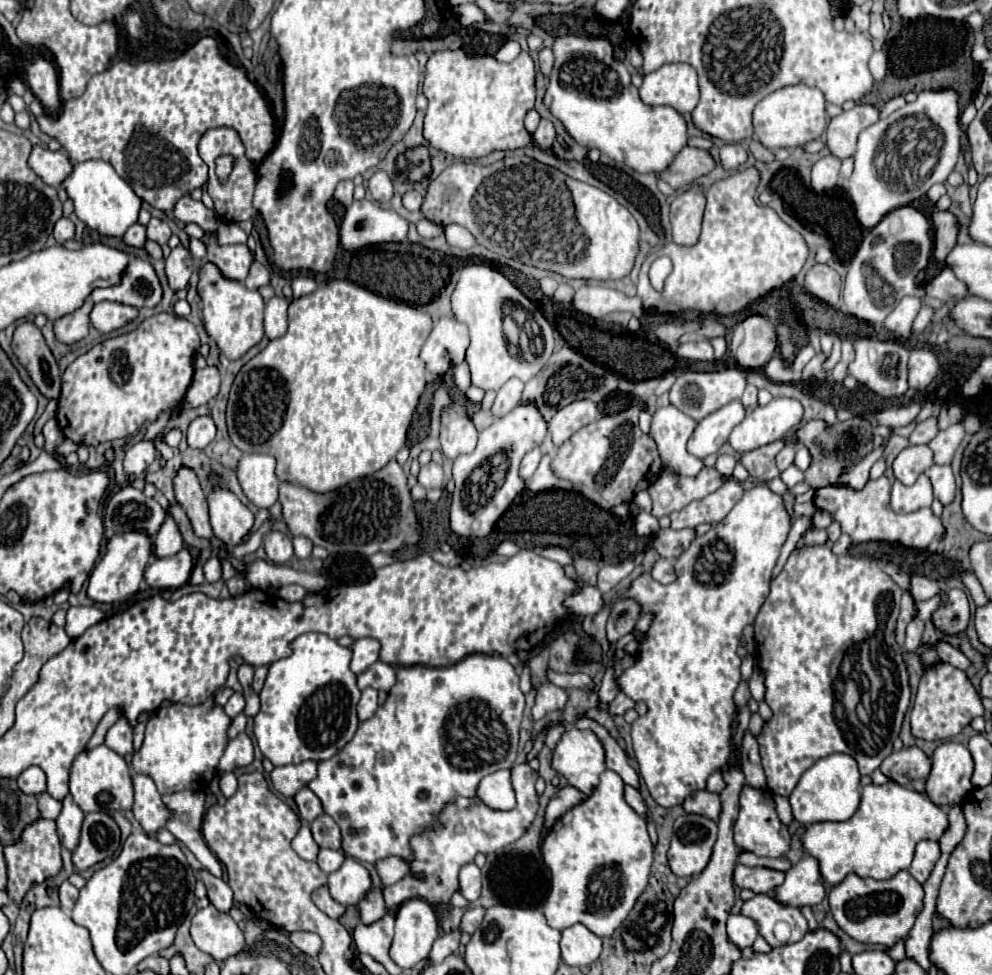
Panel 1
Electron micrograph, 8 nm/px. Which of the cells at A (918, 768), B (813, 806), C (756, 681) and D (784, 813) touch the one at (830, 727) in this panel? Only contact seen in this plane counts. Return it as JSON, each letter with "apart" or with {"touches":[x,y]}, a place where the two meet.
{"A":{"touches":[885,758]},"B":{"touches":[821,758]},"C":{"touches":[763,680]},"D":{"touches":[781,795]}}

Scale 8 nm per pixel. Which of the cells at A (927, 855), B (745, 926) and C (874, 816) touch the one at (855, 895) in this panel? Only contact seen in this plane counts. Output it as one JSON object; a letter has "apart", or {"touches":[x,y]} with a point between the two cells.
{"A":{"touches":[914,878]},"B":"apart","C":{"touches":[869,876]}}

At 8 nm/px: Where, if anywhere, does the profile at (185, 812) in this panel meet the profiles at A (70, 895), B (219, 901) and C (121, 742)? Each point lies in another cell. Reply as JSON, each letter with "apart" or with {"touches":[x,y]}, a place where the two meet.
{"A":"apart","B":{"touches":[212,873]},"C":"apart"}

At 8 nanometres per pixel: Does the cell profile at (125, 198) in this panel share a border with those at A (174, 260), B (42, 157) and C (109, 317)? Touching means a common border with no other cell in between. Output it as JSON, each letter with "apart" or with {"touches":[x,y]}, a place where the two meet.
{"A":"apart","B":{"touches":[68,175]},"C":"apart"}

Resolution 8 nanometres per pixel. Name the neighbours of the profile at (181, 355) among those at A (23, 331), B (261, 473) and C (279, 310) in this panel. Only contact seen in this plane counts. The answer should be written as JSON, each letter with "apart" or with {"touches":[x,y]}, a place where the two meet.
{"A":{"touches":[61,386]},"B":"apart","C":"apart"}

